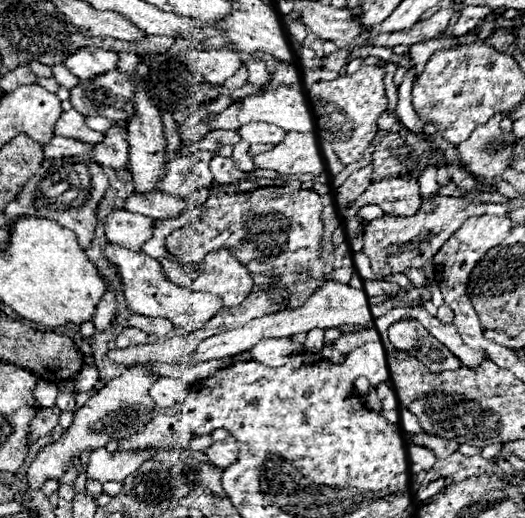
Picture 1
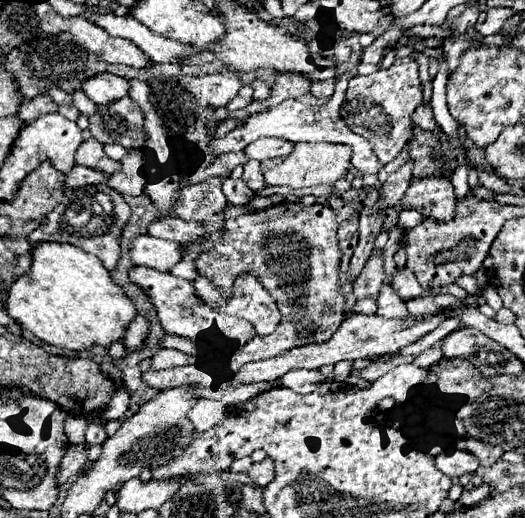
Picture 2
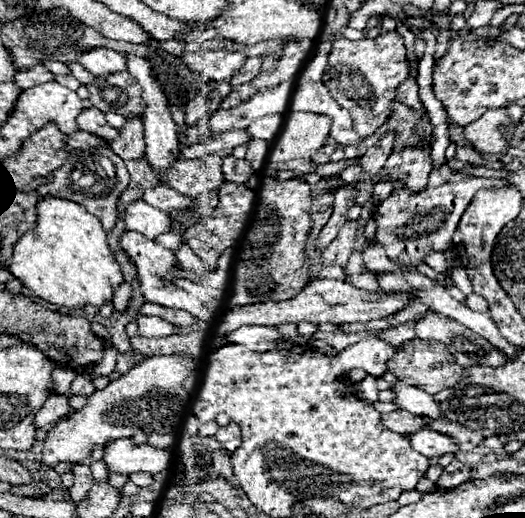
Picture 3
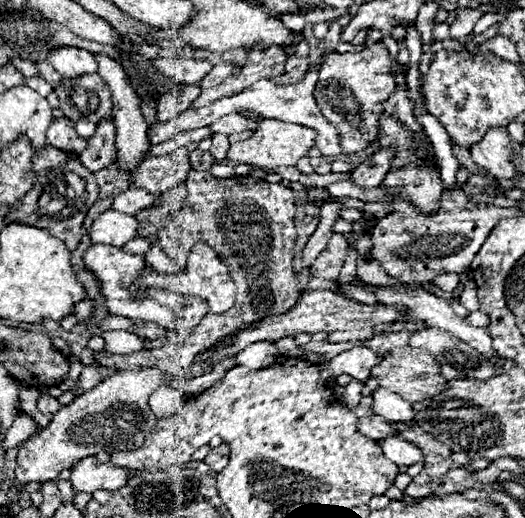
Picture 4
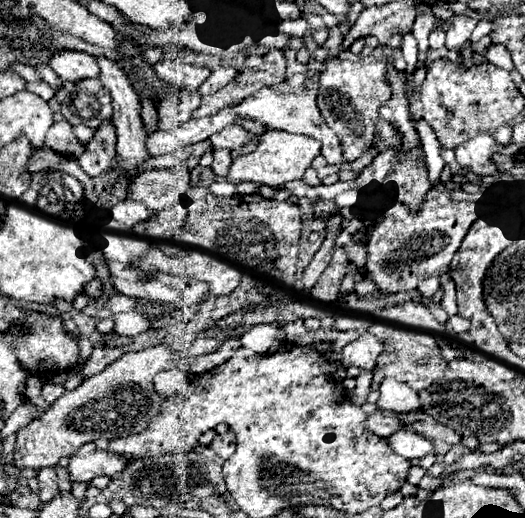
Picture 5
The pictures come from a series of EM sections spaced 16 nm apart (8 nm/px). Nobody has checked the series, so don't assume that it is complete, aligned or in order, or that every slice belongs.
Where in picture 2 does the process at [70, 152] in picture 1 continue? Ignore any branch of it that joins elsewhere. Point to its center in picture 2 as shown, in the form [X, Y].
[82, 176]

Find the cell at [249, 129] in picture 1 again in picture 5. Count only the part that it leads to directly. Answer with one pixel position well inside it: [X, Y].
[232, 138]

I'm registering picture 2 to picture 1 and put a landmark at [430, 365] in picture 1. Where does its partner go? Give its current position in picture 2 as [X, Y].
[487, 370]

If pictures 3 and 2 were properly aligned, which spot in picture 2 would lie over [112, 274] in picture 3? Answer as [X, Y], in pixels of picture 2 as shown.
[121, 309]

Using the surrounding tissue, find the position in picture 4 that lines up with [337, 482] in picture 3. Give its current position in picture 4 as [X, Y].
[316, 487]

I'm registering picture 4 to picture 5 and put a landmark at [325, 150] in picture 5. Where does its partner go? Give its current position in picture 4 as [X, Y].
[319, 140]

